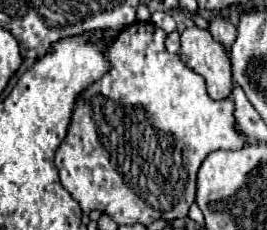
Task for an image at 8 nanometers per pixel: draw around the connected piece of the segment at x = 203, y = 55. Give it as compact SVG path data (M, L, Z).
M197 26L187 28L181 34L179 58L187 68L203 76L207 92L213 100L229 98L233 90L229 54L219 42L213 40L207 30L201 30Z

